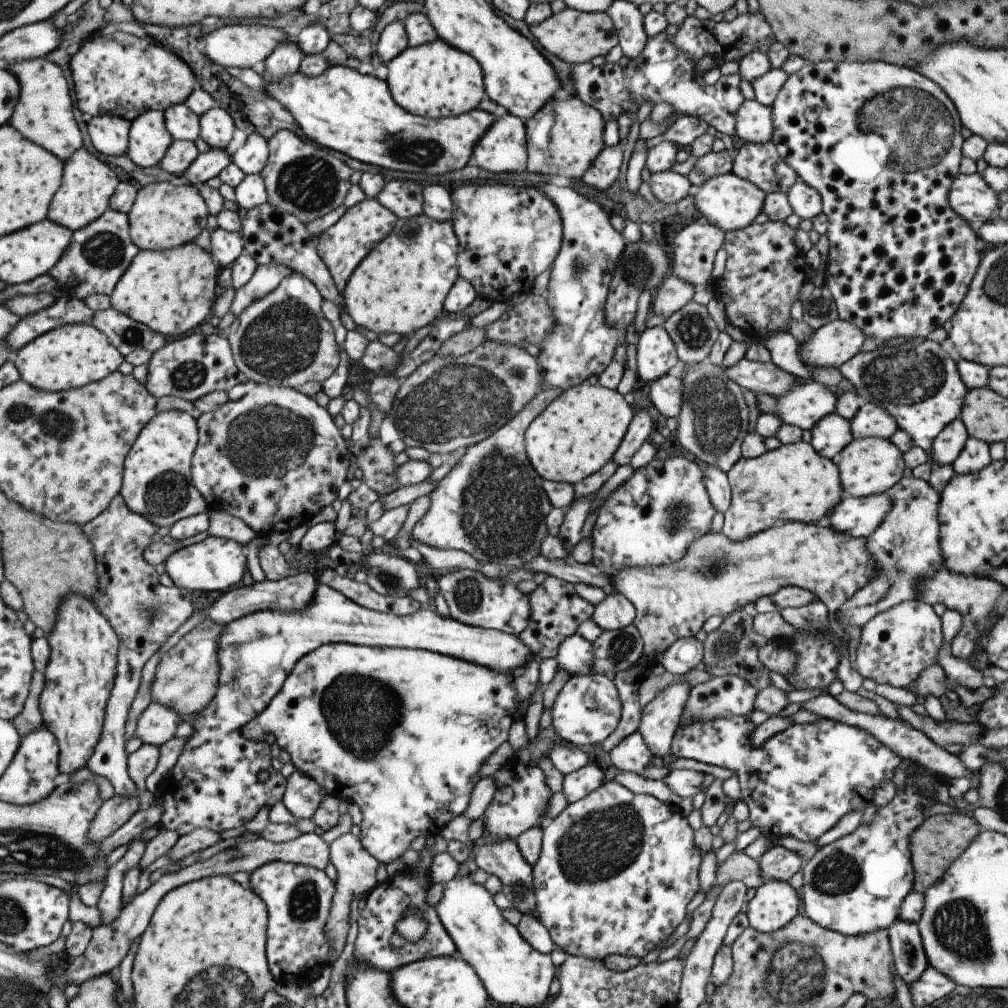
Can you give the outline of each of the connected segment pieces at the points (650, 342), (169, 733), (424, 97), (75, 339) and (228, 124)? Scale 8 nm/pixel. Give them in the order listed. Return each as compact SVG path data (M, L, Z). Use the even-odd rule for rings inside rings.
M661 326L645 329L635 350L636 377L643 382L655 381L666 375L677 362L674 346Z
M157 702L150 703L136 721L133 738L137 738L141 745L161 747L167 740L173 738L177 727L181 724L179 714L173 712L169 706L161 706Z
M436 39L428 44L406 47L387 67L385 85L391 99L409 114L426 118L446 118L466 114L479 107L483 98L483 76L479 64L469 54Z
M65 324L53 328L23 346L13 364L19 378L28 386L44 392L58 392L84 386L116 372L124 362L105 336L87 324Z
M216 106L199 116L198 126L201 140L210 149L225 149L236 129L228 112Z

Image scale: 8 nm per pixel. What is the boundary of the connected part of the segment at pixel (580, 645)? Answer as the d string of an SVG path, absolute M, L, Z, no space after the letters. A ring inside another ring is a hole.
M574 633L559 644L554 659L557 667L565 670L571 676L594 674L591 668L591 658L593 658L591 643Z

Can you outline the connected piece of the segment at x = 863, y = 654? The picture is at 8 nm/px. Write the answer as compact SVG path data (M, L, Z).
M920 601L901 602L876 616L873 616L863 627L857 644L855 656L855 670L862 679L871 679L875 684L889 685L905 689L919 676L921 670L936 662L937 652L941 648L940 620L934 614L929 604Z

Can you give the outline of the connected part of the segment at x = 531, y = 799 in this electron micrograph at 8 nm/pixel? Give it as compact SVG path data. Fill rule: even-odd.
M513 757L509 758L493 775L495 794L483 812L483 832L487 840L514 840L529 828L542 826L543 816L549 802L549 790L545 784L545 776L537 766L525 766Z

